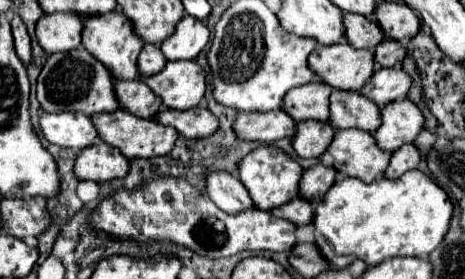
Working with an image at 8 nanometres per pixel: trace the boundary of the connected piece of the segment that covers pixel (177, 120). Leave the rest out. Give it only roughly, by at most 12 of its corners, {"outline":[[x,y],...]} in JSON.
{"outline":[[205,105],[177,111],[159,109],[153,117],[185,139],[217,131],[217,117]]}

